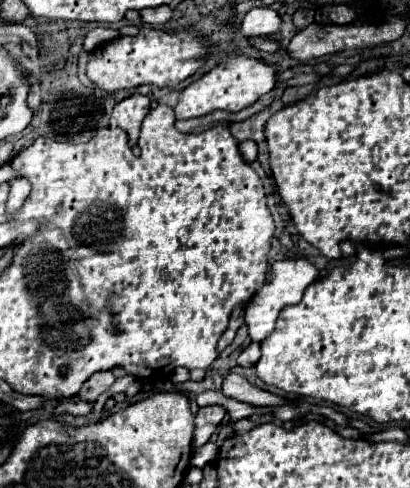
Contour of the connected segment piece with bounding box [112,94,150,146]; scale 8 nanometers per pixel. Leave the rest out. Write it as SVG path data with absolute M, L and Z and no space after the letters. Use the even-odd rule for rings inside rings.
M134 94L122 102L118 102L114 106L114 120L116 124L128 132L130 138L130 146L136 146L138 142L138 134L140 134L140 124L146 118L150 110L150 98L142 96L142 94Z

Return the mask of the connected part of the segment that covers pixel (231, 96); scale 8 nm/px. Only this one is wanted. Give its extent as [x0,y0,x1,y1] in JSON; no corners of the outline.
[174,56,276,120]

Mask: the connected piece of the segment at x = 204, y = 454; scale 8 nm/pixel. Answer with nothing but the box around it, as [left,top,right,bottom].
[192,442,218,468]

